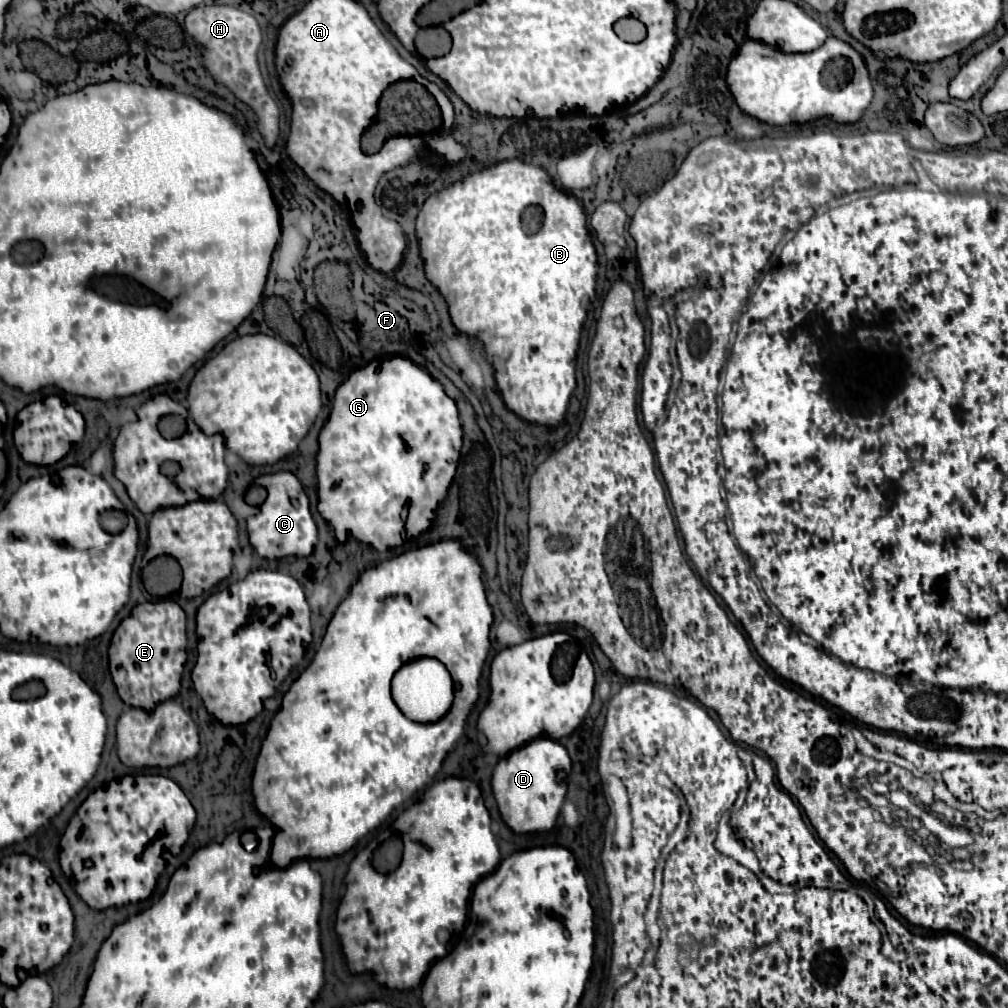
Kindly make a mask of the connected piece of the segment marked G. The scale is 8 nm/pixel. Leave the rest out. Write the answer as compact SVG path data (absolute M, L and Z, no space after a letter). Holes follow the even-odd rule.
M387 355L367 363L361 369L355 369L339 385L329 421L319 433L321 449L316 465L318 511L321 511L323 519L335 531L339 541L353 535L377 551L401 545L403 529L411 529L411 537L417 537L431 527L435 517L433 511L453 481L461 439L463 429L455 401L445 393L439 381L435 381L413 361L399 355ZM397 445L401 445L405 451L397 451ZM403 507L409 513L405 521L401 519Z

